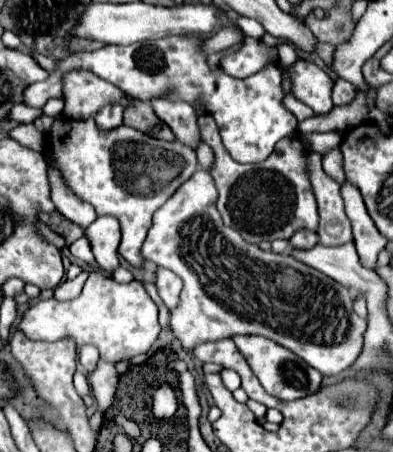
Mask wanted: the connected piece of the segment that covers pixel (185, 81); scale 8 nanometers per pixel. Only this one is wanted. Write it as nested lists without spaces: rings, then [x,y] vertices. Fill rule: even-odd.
[[[170,35],[156,41],[138,41],[132,45],[106,45],[96,51],[78,51],[60,61],[58,69],[42,83],[34,83],[24,91],[24,103],[30,107],[44,107],[50,97],[64,99],[62,77],[70,71],[84,69],[96,77],[120,87],[130,97],[140,101],[152,101],[168,97],[172,101],[186,101],[192,107],[202,105],[210,113],[220,129],[220,137],[228,153],[238,163],[260,163],[274,151],[276,141],[296,131],[296,117],[282,105],[284,91],[284,65],[280,61],[264,65],[258,73],[236,79],[226,75],[220,67],[210,69],[202,51],[206,37],[194,35]]]

